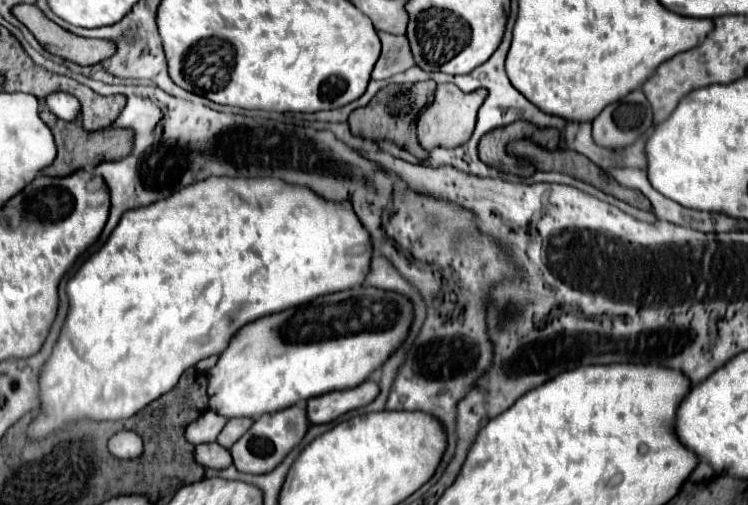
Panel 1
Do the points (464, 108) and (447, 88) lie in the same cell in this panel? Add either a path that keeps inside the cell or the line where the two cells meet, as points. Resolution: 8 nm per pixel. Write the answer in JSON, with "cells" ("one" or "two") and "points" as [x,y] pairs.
{"cells":"one","points":[[457,96]]}

